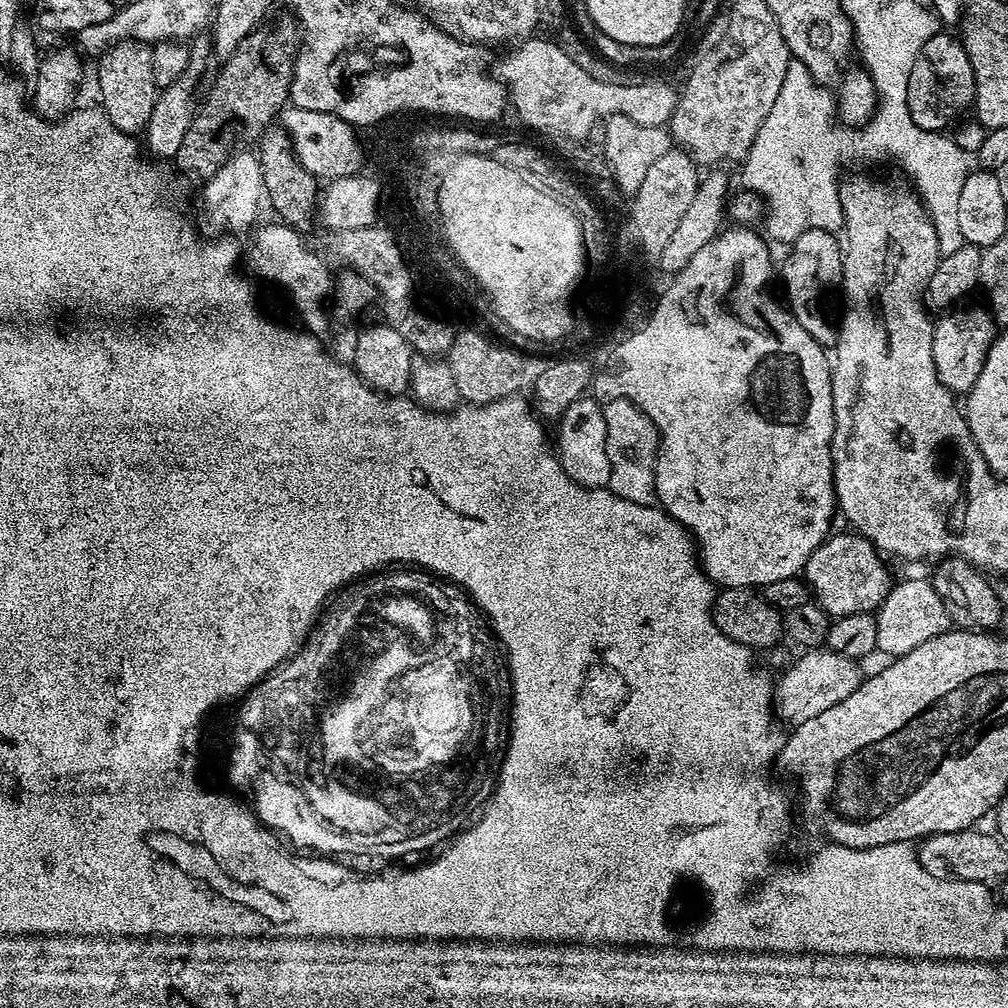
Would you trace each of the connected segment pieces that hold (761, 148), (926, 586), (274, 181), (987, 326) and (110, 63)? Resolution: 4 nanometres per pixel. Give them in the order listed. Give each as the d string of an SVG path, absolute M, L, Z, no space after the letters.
M795 58L789 59L782 90L778 90L778 99L766 116L762 130L758 130L747 159L742 162L743 187L759 196L766 205L767 235L781 240L784 246L791 245L806 230L826 230L836 234L844 227L844 210L840 205L840 163L848 152L848 140L844 137L845 129L834 119L837 112L838 104L833 93L824 85L817 84L802 62Z
M927 579L893 583L892 589L888 591L888 597L881 602L874 615L878 626L876 647L881 653L884 651L888 658L910 654L914 646L922 646L922 642L930 642L930 638L940 636L950 628L943 599Z
M269 126L260 133L258 141L258 155L260 158L260 169L264 179L264 191L267 203L272 203L272 208L277 212L279 219L297 232L304 234L314 224L314 213L318 208L318 180L317 177L310 175L296 156L296 151L292 149L292 140L288 136L288 131L283 126Z
M957 307L935 321L932 330L932 357L936 367L936 377L943 382L949 392L966 394L978 382L982 366L998 335L998 325L991 311L980 308Z
M129 38L106 48L97 60L96 78L102 100L101 111L110 118L115 128L128 135L145 131L158 93L153 72L152 48L144 41Z

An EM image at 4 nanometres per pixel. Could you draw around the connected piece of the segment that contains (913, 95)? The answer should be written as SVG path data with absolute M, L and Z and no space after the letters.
M937 30L934 38L922 46L914 67L910 70L910 86L906 90L906 102L914 122L927 132L943 133L963 114L973 107L976 98L974 66L966 54L963 43L955 35L947 36Z

